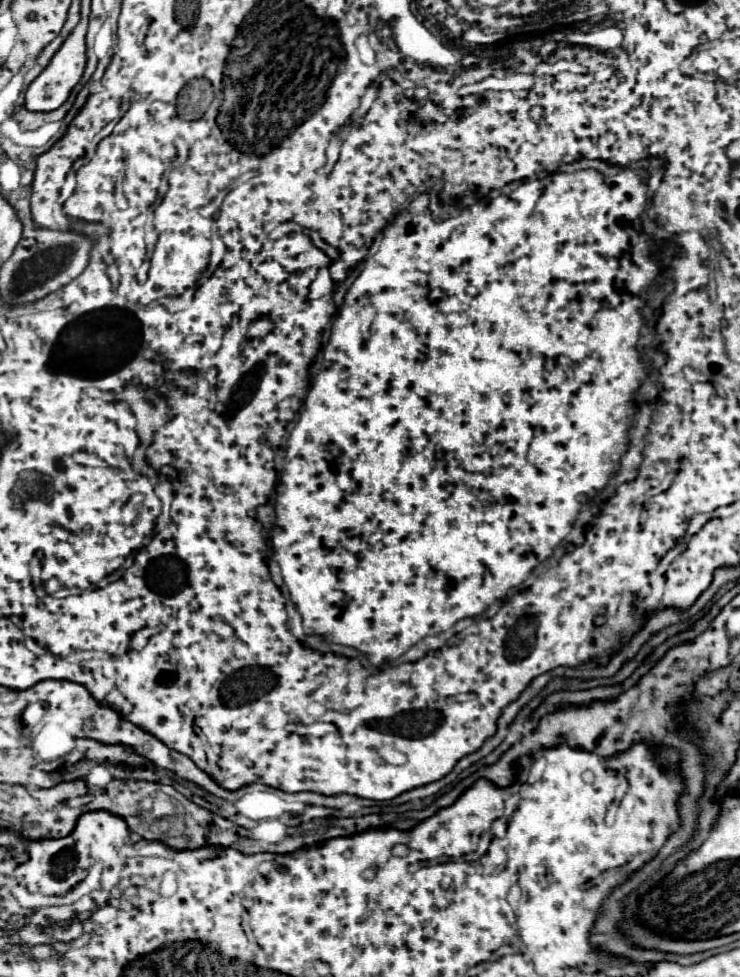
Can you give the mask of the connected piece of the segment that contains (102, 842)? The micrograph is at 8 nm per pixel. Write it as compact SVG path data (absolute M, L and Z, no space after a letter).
M86 811L78 817L76 827L70 835L60 839L32 841L28 861L18 867L28 866L28 869L23 868L23 874L34 874L32 885L28 885L30 891L38 891L44 895L64 895L76 883L79 884L79 888L89 888L89 909L91 909L94 903L101 906L110 900L108 896L106 899L106 892L108 890L110 893L112 886L106 887L106 871L118 871L122 853L126 853L125 849L133 844L126 821L122 817L110 811Z

